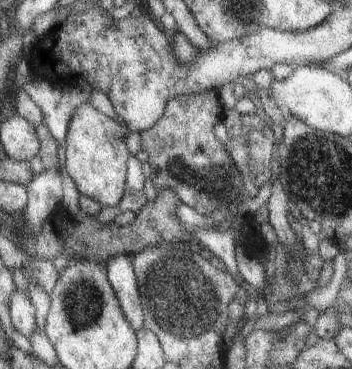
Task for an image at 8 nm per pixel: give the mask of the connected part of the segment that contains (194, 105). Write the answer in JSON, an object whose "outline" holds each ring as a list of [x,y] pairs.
{"outline":[[[212,89],[178,95],[166,102],[162,115],[152,127],[138,133],[141,149],[148,154],[149,178],[155,191],[168,189],[182,203],[205,216],[216,209],[225,212],[228,203],[242,191],[238,169],[212,133],[214,125],[221,122],[223,110],[217,92]]]}

